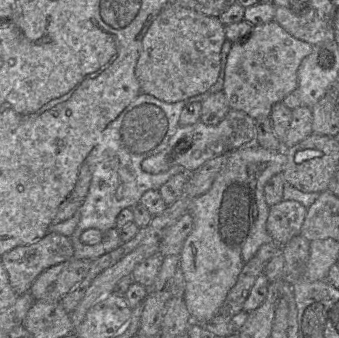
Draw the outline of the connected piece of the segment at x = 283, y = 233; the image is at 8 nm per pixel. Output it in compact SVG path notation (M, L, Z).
M282 200L270 206L266 229L272 240L284 246L294 236L300 235L307 209L297 201Z

